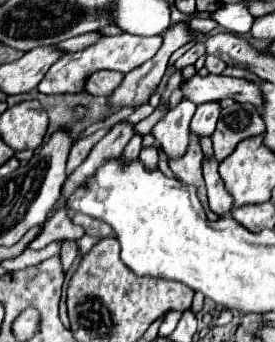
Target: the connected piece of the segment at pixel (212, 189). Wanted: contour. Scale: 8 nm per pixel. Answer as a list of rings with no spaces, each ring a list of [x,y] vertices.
[[[215,157],[203,159],[203,177],[207,183],[207,197],[209,197],[209,207],[217,213],[217,215],[225,215],[231,211],[233,201],[231,195],[225,191],[223,187],[223,179],[217,171],[219,163]]]

